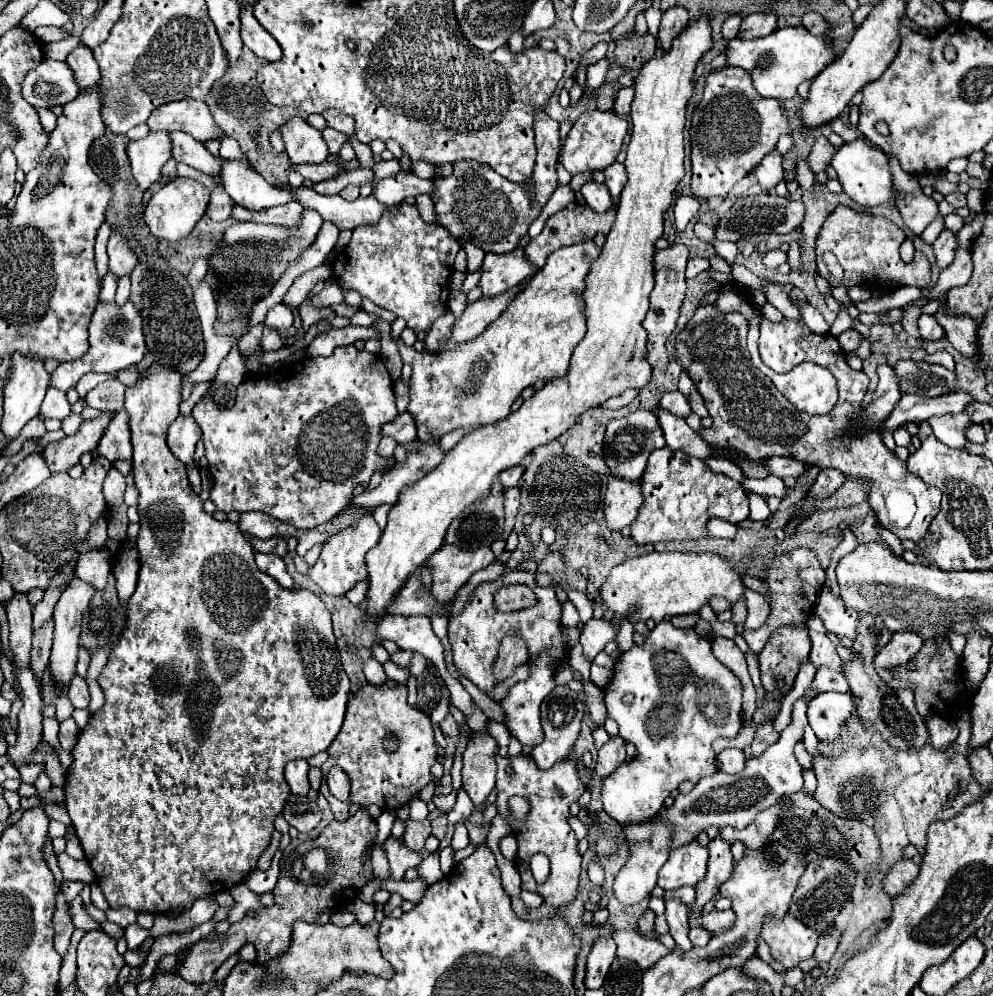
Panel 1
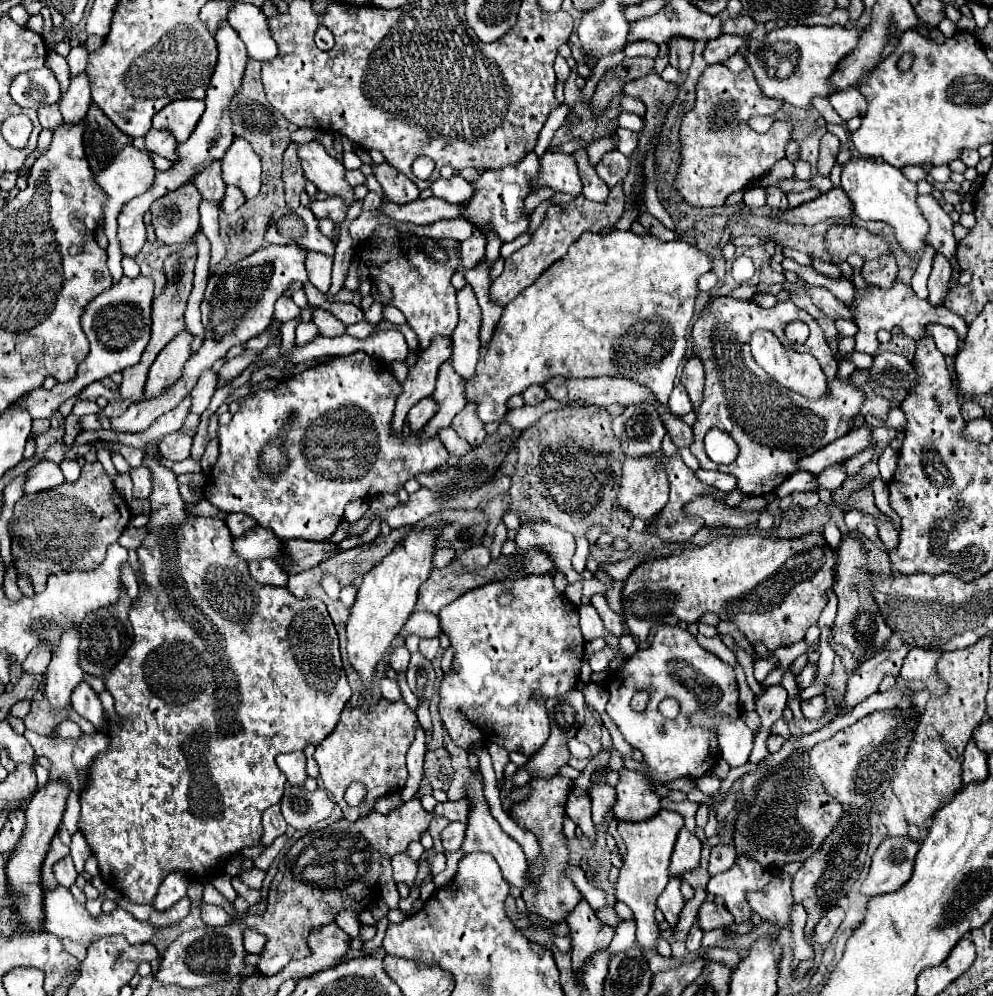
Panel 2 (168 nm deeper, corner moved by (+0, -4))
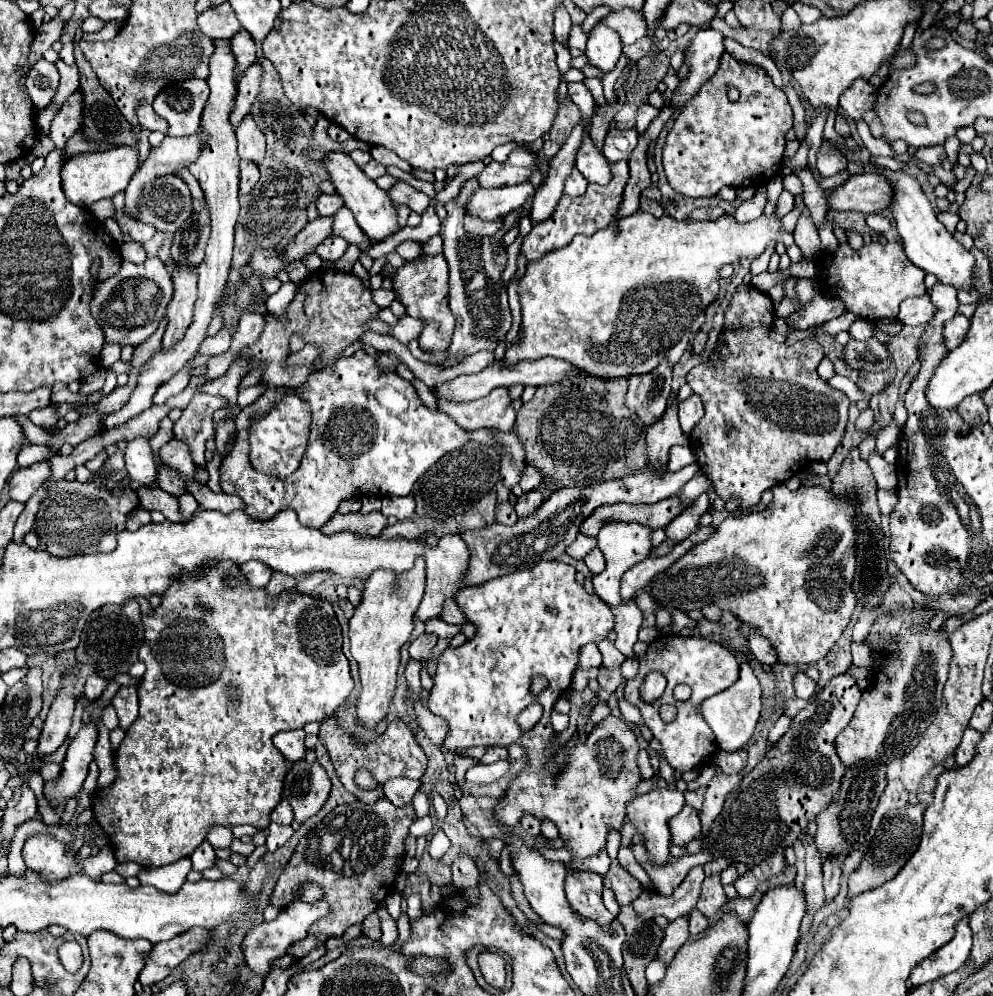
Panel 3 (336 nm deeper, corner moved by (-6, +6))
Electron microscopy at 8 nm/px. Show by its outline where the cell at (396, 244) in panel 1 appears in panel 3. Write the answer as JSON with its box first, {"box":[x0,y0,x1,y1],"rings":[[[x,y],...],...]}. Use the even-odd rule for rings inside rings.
{"box":[393,254,457,354],"rings":[[[443,254],[437,256],[419,256],[415,260],[407,260],[395,274],[393,286],[397,294],[405,300],[407,314],[419,320],[425,320],[425,328],[419,336],[419,346],[423,352],[429,354],[441,354],[449,348],[453,328],[457,318],[453,318],[453,312],[449,308],[449,266],[443,258]]]}

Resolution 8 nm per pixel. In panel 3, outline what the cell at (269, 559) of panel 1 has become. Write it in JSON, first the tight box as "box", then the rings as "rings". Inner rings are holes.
{"box":[241,560,273,588],"rings":[[[249,560],[241,566],[243,574],[249,580],[249,586],[253,588],[265,588],[265,584],[271,580],[273,572],[269,572],[269,568],[265,568],[265,564],[261,564],[259,560]]]}

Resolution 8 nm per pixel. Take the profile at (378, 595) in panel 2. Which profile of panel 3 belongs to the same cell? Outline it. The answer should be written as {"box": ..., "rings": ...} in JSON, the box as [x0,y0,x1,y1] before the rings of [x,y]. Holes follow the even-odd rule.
{"box":[349,558,425,728],"rings":[[[421,558],[415,560],[415,566],[409,572],[401,572],[401,576],[397,576],[395,572],[377,570],[377,572],[373,572],[373,576],[369,576],[369,580],[365,580],[361,602],[355,608],[353,618],[349,620],[349,640],[351,640],[351,656],[359,664],[359,676],[361,676],[361,686],[363,686],[359,702],[357,702],[357,718],[367,728],[373,728],[389,712],[389,702],[393,698],[395,684],[397,684],[399,650],[411,636],[413,616],[421,602],[423,588],[425,588],[425,560],[421,560]]]}

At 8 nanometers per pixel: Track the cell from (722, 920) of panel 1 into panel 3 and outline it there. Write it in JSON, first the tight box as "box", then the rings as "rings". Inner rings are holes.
{"box":[697,874,727,918],"rings":[[[713,874],[705,878],[703,892],[697,902],[697,910],[701,910],[707,918],[715,918],[721,914],[721,908],[727,904],[727,896],[723,892],[723,886],[719,882],[719,874]]]}

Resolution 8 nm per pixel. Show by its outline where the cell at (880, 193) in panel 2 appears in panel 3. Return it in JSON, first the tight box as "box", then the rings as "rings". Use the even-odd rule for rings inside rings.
{"box":[865,162,973,290],"rings":[[[871,162],[865,164],[865,170],[883,176],[893,188],[889,210],[891,210],[891,216],[895,220],[897,234],[903,240],[903,248],[905,248],[907,258],[915,266],[919,266],[921,270],[935,274],[941,282],[951,284],[955,288],[967,288],[969,290],[973,286],[973,280],[971,280],[973,256],[937,220],[937,214],[933,212],[933,206],[931,206],[929,198],[925,196],[919,180],[909,176],[909,174],[905,174],[905,172],[899,172],[899,170],[893,172],[893,170],[885,168],[885,166],[877,166],[877,164],[871,164]]]}

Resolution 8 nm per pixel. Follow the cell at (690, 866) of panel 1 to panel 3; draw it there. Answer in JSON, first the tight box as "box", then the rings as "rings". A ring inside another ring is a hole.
{"box":[669,806,701,848],"rings":[[[685,806],[673,820],[669,822],[671,828],[671,840],[679,848],[687,846],[691,840],[695,840],[701,834],[701,822],[699,822],[699,812],[691,806]]]}

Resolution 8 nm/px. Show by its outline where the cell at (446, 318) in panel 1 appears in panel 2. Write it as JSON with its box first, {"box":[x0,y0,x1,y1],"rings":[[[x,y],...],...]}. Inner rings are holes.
{"box":[393,338,451,432],"rings":[[[435,338],[427,350],[421,352],[417,364],[409,368],[407,382],[403,384],[403,394],[397,400],[397,410],[393,418],[395,432],[401,432],[403,422],[411,406],[419,402],[425,396],[431,396],[435,390],[435,378],[439,372],[439,366],[451,358],[451,340],[447,338]]]}

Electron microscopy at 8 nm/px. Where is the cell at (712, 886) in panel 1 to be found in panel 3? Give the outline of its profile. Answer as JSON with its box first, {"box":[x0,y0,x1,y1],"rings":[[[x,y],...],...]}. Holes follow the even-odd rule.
{"box":[657,914,689,962],"rings":[[[685,914],[685,916],[667,924],[665,938],[659,946],[657,956],[663,958],[665,962],[671,962],[673,956],[679,952],[679,948],[687,942],[687,938],[689,938],[689,914]]]}

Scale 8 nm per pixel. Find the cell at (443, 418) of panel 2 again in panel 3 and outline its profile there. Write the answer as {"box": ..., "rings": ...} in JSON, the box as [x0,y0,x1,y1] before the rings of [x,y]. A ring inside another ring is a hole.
{"box":[441,180,511,360],"rings":[[[467,180],[457,196],[457,200],[451,200],[445,204],[447,216],[441,220],[441,238],[443,238],[443,256],[451,270],[451,296],[449,306],[453,314],[457,316],[456,327],[452,341],[447,350],[447,360],[457,358],[460,354],[470,356],[479,350],[495,350],[497,340],[505,338],[505,334],[511,328],[511,312],[507,304],[507,288],[501,284],[501,272],[507,264],[507,254],[503,244],[497,250],[497,256],[493,252],[493,246],[489,238],[477,238],[463,228],[465,218],[465,200],[473,194],[473,190],[479,188],[477,180]]]}

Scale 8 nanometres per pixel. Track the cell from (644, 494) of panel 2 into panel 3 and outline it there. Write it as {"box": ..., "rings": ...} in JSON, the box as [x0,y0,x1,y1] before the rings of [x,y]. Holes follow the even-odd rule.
{"box":[647,404,689,472],"rings":[[[671,404],[663,418],[647,428],[647,468],[665,472],[669,462],[669,450],[673,446],[689,446],[687,434],[677,420],[677,404]]]}

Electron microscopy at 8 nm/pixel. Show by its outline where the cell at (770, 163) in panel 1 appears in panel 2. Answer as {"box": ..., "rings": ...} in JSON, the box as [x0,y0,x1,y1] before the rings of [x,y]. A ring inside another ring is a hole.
{"box":[743,188,765,208],"rings":[[[749,188],[745,192],[743,204],[749,206],[749,208],[761,208],[761,206],[765,206],[765,190],[763,188]]]}

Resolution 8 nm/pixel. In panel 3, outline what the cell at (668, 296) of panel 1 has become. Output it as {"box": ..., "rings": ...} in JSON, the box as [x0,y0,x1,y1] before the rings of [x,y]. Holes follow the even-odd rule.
{"box":[501,212,794,378],"rings":[[[637,212],[633,216],[627,218],[617,218],[609,228],[595,232],[593,236],[575,236],[571,240],[569,246],[557,250],[557,252],[549,252],[547,256],[543,256],[537,262],[531,262],[527,266],[525,276],[519,280],[519,300],[521,300],[521,330],[515,338],[515,342],[511,346],[507,346],[505,350],[505,358],[501,360],[503,366],[513,366],[519,364],[523,360],[539,360],[545,356],[553,356],[553,358],[561,358],[571,362],[573,366],[585,370],[591,376],[597,378],[627,378],[627,376],[635,376],[635,374],[645,374],[645,372],[653,372],[653,368],[657,368],[657,364],[661,364],[661,360],[669,360],[673,366],[679,362],[679,358],[683,356],[685,348],[693,342],[693,336],[701,330],[701,324],[705,322],[705,308],[715,300],[715,296],[719,294],[719,268],[723,264],[733,264],[741,258],[757,258],[759,254],[763,254],[765,246],[769,242],[783,242],[785,246],[791,246],[794,243],[793,234],[785,234],[781,232],[781,222],[773,216],[759,216],[753,222],[747,224],[739,224],[733,216],[721,216],[713,222],[677,222],[671,216],[661,216],[655,218],[653,214],[647,212]]]}

